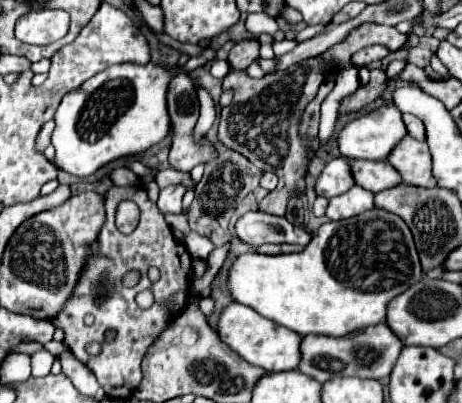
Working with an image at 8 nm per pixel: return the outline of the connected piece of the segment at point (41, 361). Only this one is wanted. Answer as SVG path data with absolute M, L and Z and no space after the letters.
M40 350L32 354L32 376L40 378L40 376L48 376L50 368L52 368L54 356L48 350Z

